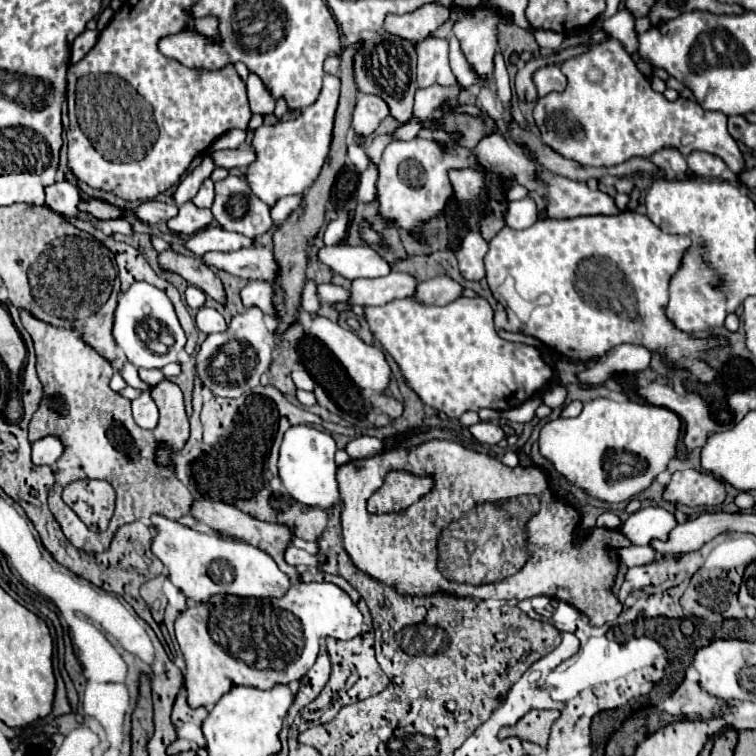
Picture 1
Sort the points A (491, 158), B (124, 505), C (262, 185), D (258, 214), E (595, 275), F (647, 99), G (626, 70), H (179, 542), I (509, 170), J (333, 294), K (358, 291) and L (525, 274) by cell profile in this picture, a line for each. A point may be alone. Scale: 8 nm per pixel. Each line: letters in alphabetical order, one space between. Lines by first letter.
A I
B
C
D
E L
F G
H
J
K

